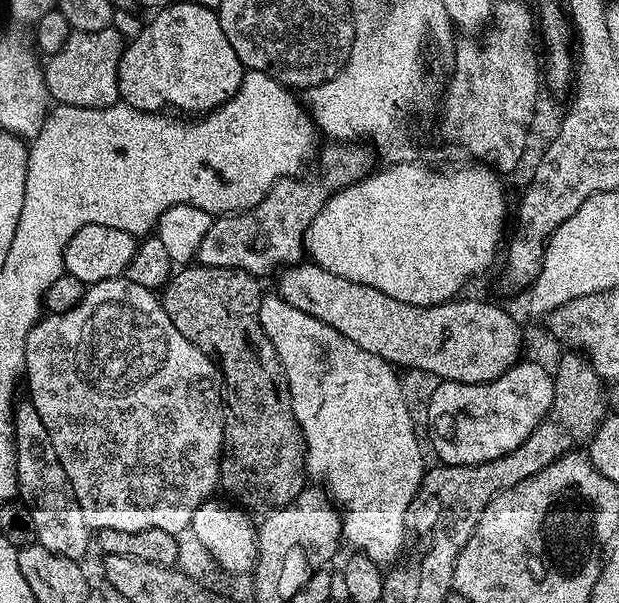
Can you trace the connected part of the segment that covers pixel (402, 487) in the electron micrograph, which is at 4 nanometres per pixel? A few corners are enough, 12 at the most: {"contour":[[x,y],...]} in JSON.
{"contour":[[278,294],[258,318],[343,543],[405,555],[426,471],[397,369]]}

